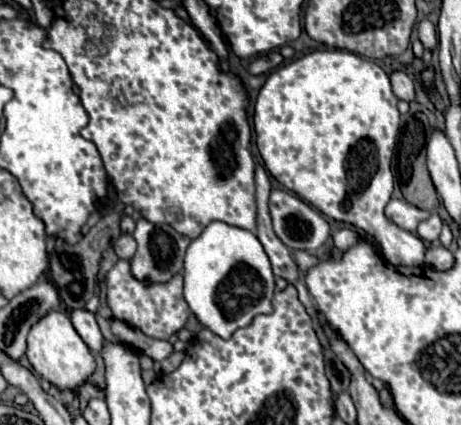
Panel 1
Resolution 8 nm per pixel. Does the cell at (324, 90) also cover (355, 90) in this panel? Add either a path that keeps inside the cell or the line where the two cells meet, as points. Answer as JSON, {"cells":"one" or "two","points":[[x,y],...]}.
{"cells":"one","points":[[340,99]]}

